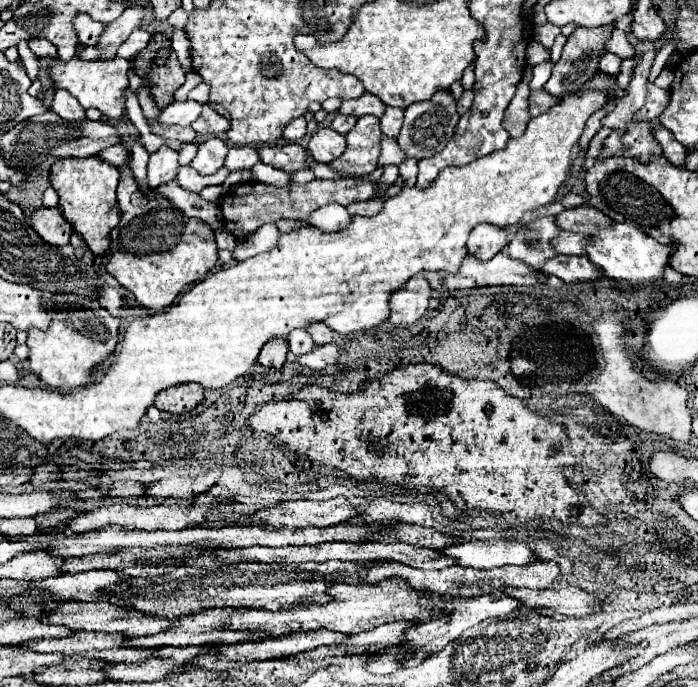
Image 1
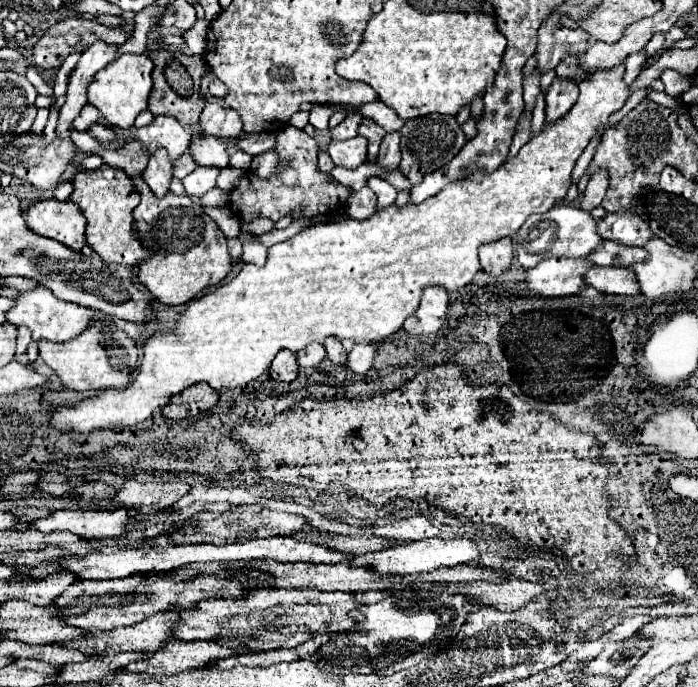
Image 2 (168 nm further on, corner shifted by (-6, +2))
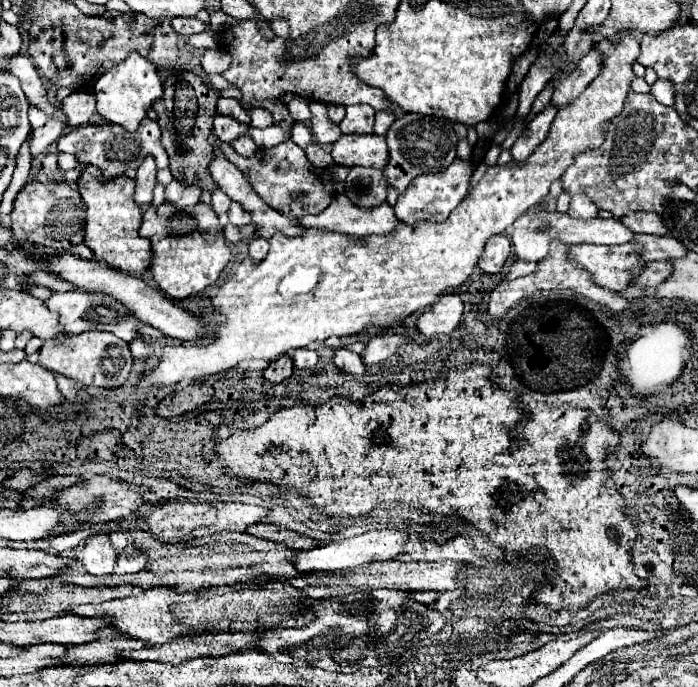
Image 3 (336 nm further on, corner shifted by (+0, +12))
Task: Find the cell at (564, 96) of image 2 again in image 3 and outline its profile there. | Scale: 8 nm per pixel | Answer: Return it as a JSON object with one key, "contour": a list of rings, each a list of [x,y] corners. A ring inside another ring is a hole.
{"contour":[[[552,104],[546,106],[544,112],[540,112],[528,126],[526,130],[520,134],[520,138],[514,142],[514,146],[510,148],[510,154],[512,154],[512,160],[514,162],[524,162],[534,150],[538,144],[542,144],[540,140],[546,138],[548,130],[550,130],[550,124],[556,116],[556,108]]]}

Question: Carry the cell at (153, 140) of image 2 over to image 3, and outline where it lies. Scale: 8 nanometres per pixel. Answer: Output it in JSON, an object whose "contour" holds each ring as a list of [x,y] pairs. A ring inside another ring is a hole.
{"contour":[[[146,118],[136,132],[126,132],[118,124],[78,126],[78,128],[72,128],[68,134],[64,134],[56,146],[58,146],[58,152],[68,152],[68,154],[76,156],[76,160],[82,168],[88,164],[98,166],[104,180],[114,180],[118,176],[122,176],[128,168],[138,168],[138,164],[146,156],[154,156],[158,170],[168,166],[168,154],[160,144],[160,126],[150,118]]]}

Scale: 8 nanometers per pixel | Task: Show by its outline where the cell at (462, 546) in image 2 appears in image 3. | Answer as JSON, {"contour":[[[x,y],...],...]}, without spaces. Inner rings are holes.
{"contour":[[[372,530],[366,532],[362,536],[356,538],[348,538],[348,540],[336,540],[336,542],[324,542],[318,544],[312,550],[300,550],[294,556],[288,558],[288,562],[298,570],[298,572],[314,572],[314,570],[344,570],[344,568],[354,568],[366,562],[380,562],[380,560],[394,560],[402,554],[402,548],[408,542],[408,534],[400,532],[400,530]]]}

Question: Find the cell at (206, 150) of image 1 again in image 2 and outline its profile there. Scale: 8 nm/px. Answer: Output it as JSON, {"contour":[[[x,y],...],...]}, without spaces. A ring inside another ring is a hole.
{"contour":[[[198,166],[190,176],[182,180],[188,196],[202,196],[210,188],[214,188],[218,174],[220,174],[220,168],[216,166]]]}

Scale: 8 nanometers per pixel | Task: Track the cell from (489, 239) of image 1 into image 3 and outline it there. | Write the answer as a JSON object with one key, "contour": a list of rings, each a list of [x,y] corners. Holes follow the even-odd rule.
{"contour":[[[492,236],[484,248],[478,266],[488,274],[498,274],[510,254],[510,240],[506,236]]]}

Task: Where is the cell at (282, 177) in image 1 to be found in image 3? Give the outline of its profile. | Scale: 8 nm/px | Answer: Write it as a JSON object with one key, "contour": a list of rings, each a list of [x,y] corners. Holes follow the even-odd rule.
{"contour":[[[240,136],[240,138],[236,138],[236,142],[232,142],[230,144],[240,156],[252,156],[254,152],[256,152],[256,144],[254,144],[254,140],[250,138],[250,136]]]}

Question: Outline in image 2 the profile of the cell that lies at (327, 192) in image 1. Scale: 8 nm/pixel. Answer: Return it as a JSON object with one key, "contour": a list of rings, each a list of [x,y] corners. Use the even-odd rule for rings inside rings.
{"contour":[[[290,124],[278,130],[276,152],[282,158],[282,168],[278,174],[270,180],[260,180],[256,174],[246,172],[238,188],[230,192],[230,208],[242,222],[252,222],[258,218],[270,218],[272,222],[278,222],[286,214],[294,218],[330,216],[346,206],[346,200],[354,194],[354,190],[330,178],[320,180],[316,160],[310,160],[310,154],[304,152],[304,136],[308,136],[304,130],[298,130]]]}

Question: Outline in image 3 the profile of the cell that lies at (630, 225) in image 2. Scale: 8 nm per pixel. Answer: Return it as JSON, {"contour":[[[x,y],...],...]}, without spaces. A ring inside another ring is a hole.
{"contour":[[[634,212],[634,216],[624,216],[622,222],[628,224],[628,228],[632,228],[636,234],[654,234],[654,236],[668,234],[666,224],[654,212]]]}

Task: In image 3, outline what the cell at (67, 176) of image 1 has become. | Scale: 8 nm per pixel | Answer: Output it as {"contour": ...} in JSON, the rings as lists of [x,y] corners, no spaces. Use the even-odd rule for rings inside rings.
{"contour":[[[84,168],[78,182],[78,190],[86,202],[86,246],[94,252],[96,260],[104,260],[110,268],[126,274],[142,276],[150,268],[152,246],[150,240],[138,236],[142,224],[142,210],[134,202],[134,180],[118,176],[114,182],[102,182],[96,168]]]}

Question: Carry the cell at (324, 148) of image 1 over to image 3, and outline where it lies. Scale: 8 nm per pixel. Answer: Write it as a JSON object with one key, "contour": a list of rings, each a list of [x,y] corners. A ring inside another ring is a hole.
{"contour":[[[352,134],[340,136],[332,146],[332,158],[342,166],[368,166],[384,168],[388,164],[388,146],[386,136],[376,134]]]}

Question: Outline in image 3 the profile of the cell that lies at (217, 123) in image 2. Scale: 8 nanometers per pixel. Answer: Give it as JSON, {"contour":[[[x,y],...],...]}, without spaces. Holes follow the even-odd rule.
{"contour":[[[220,98],[218,100],[218,106],[216,106],[216,112],[224,114],[224,116],[230,116],[242,124],[250,124],[250,112],[246,112],[242,108],[242,104],[234,98]]]}

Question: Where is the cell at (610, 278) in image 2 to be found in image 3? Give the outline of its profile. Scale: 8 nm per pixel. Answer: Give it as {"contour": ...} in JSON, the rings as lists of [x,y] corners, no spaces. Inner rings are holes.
{"contour":[[[648,262],[648,270],[644,270],[644,276],[636,280],[632,286],[646,286],[646,288],[656,288],[664,280],[672,276],[672,264],[668,262]]]}

